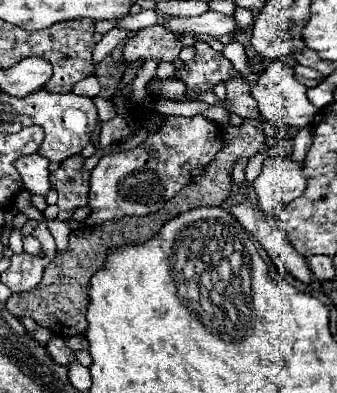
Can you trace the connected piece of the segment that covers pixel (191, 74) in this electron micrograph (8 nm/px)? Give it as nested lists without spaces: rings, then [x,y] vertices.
[[[204,40],[194,42],[196,56],[184,62],[184,68],[178,68],[172,78],[186,84],[186,96],[194,98],[202,92],[212,90],[216,84],[226,84],[230,78],[244,78],[222,52],[212,50]]]

